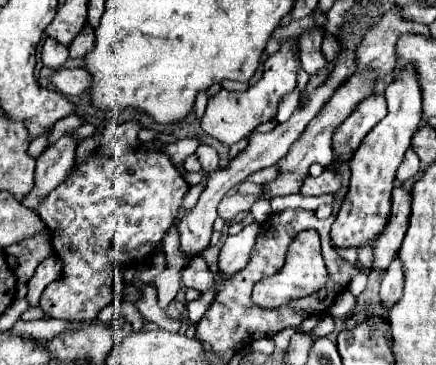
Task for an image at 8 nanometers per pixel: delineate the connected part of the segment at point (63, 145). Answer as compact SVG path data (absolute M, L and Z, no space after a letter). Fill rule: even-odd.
M66 134L60 138L54 146L46 148L42 156L36 160L36 176L34 176L34 188L32 192L22 200L22 204L30 210L38 210L40 202L44 196L48 196L60 182L66 180L68 170L72 168L74 162L74 150L76 150L76 140L72 134Z

